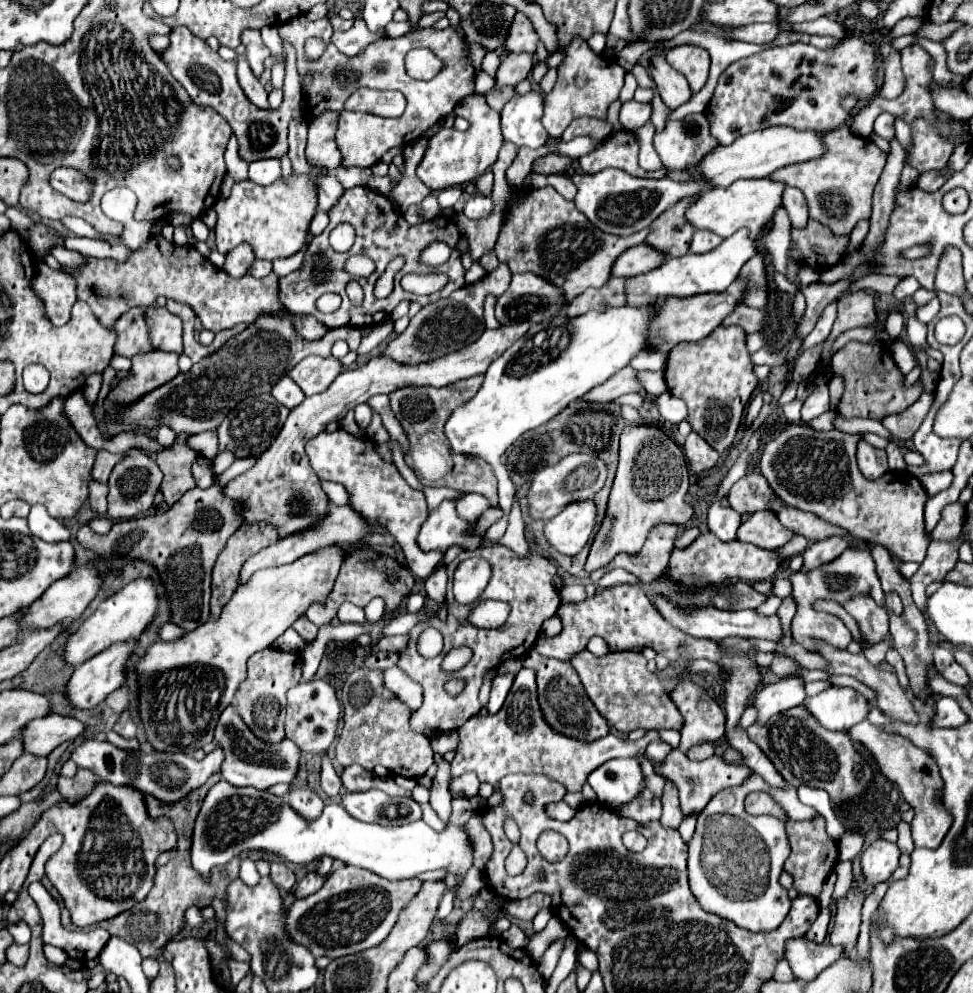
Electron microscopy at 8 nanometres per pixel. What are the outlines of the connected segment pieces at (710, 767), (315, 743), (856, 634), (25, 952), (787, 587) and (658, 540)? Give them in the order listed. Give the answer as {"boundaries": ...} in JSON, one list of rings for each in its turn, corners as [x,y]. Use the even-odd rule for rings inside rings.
{"boundaries":[[[[673,749],[661,763],[653,763],[653,771],[665,779],[671,779],[671,783],[679,789],[679,801],[681,801],[681,811],[683,817],[689,815],[697,815],[699,811],[703,811],[703,807],[707,805],[707,801],[725,787],[733,787],[733,785],[741,785],[749,775],[749,767],[745,765],[729,765],[725,763],[721,757],[713,755],[705,761],[689,761],[685,757],[685,753],[681,749]]],[[[313,679],[309,683],[299,683],[287,693],[287,723],[285,723],[285,737],[291,739],[301,747],[301,751],[313,753],[313,755],[323,755],[335,735],[337,735],[337,725],[341,717],[341,707],[335,695],[335,689],[321,679]]],[[[818,600],[814,607],[816,610],[823,610],[841,618],[846,626],[849,627],[849,631],[851,631],[853,639],[859,639],[859,637],[861,637],[861,631],[859,631],[859,627],[857,627],[855,619],[836,602],[832,600]]],[[[13,943],[9,947],[9,951],[7,951],[9,963],[19,965],[19,967],[23,967],[27,963],[27,957],[29,957],[29,945],[17,945],[17,943]]],[[[777,577],[773,581],[773,589],[771,589],[773,595],[777,597],[789,597],[791,595],[791,581],[787,577]]],[[[657,525],[639,555],[617,555],[607,567],[591,573],[591,581],[599,581],[607,571],[615,567],[623,567],[625,571],[637,575],[643,583],[653,583],[663,577],[668,566],[671,551],[675,549],[673,541],[677,535],[677,525]]]]}

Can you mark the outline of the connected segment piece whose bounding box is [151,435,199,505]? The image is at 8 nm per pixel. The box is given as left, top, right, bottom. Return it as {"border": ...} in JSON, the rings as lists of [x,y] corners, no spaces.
{"border":[[[179,435],[175,439],[173,447],[165,449],[163,453],[151,455],[165,475],[163,483],[161,483],[161,491],[165,495],[167,505],[177,503],[183,497],[183,493],[187,493],[189,489],[195,487],[195,479],[191,475],[191,463],[199,455],[185,445],[185,437],[187,435]]]}

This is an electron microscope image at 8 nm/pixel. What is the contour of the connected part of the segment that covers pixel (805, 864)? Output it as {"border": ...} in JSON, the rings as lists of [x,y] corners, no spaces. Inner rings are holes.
{"border":[[[817,817],[811,821],[787,821],[787,835],[791,841],[791,855],[785,861],[785,871],[793,877],[793,887],[801,895],[819,897],[827,875],[839,861],[839,847],[825,831],[825,819]]]}

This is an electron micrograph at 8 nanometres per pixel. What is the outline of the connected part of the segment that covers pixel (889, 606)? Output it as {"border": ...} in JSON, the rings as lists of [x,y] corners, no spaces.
{"border":[[[887,593],[885,595],[885,605],[883,609],[887,613],[895,613],[895,615],[903,615],[903,603],[901,603],[901,597],[897,593]]]}

